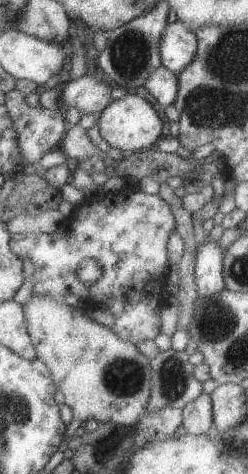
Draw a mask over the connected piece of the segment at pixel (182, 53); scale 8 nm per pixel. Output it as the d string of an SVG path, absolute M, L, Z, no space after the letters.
M167 22L160 35L158 50L160 65L176 74L191 61L196 50L196 37L183 22Z

